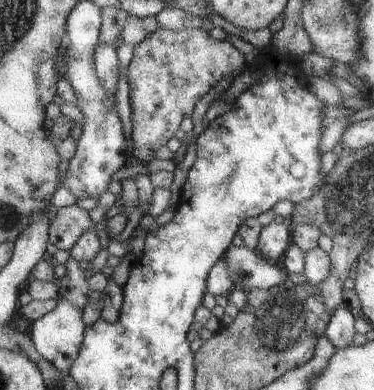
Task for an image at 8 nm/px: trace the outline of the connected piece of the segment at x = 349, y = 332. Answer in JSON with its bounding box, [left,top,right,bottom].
[324,304,358,350]

